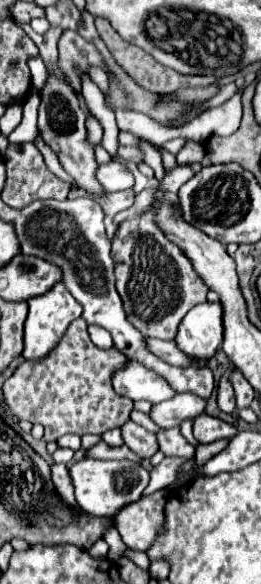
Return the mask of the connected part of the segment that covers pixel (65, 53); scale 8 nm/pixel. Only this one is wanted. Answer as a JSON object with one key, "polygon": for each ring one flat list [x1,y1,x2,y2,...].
{"polygon":[[64,30,58,42,58,68,66,76,68,84,80,94,82,90,82,74,88,74,90,66,98,66,108,72,108,66,94,44,84,40,74,30]]}

